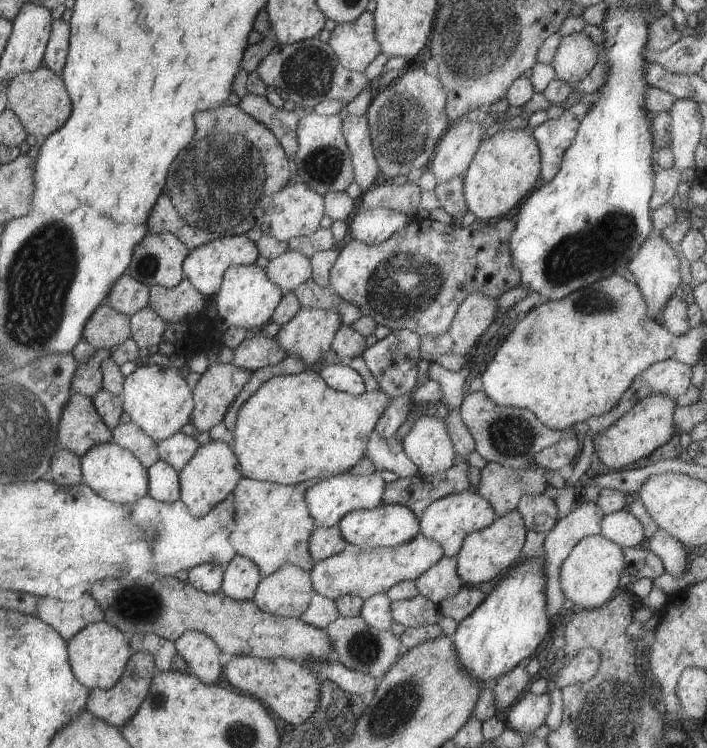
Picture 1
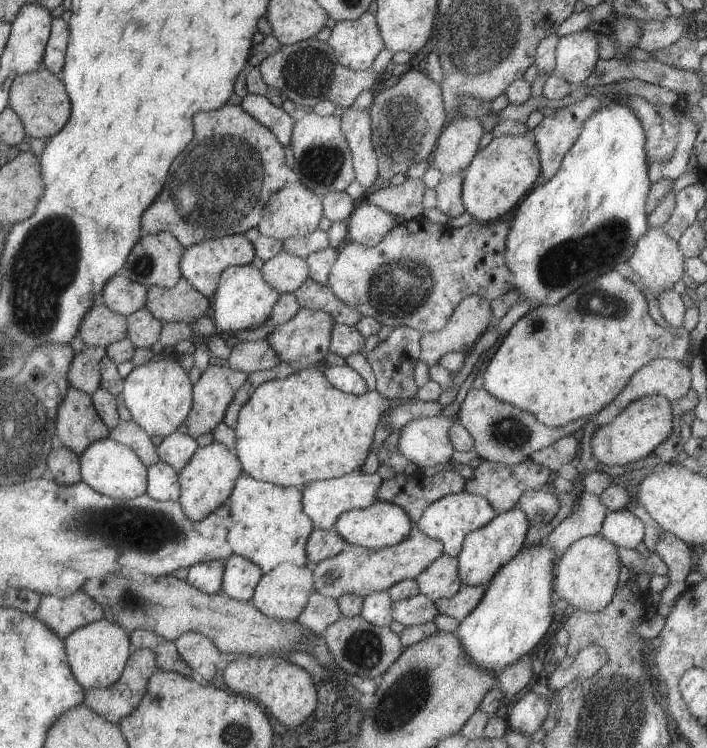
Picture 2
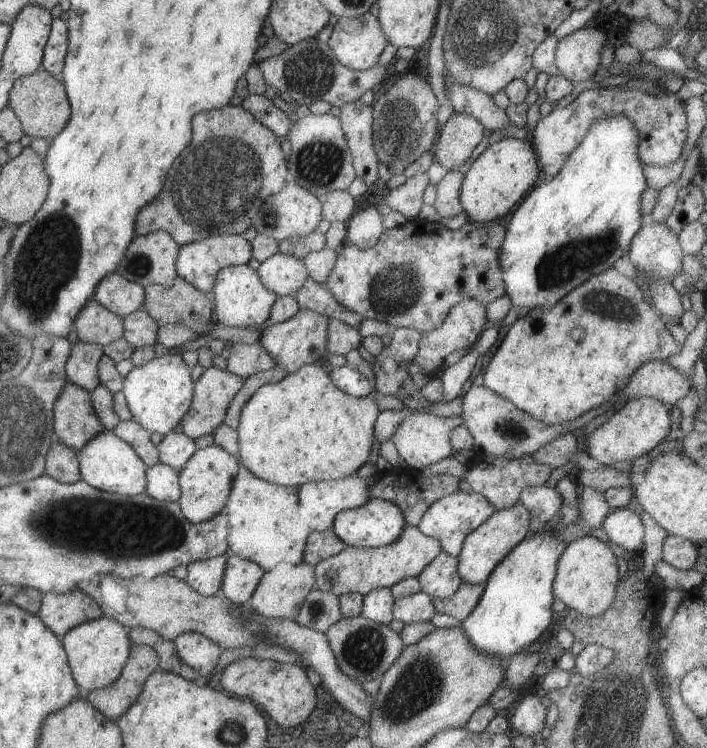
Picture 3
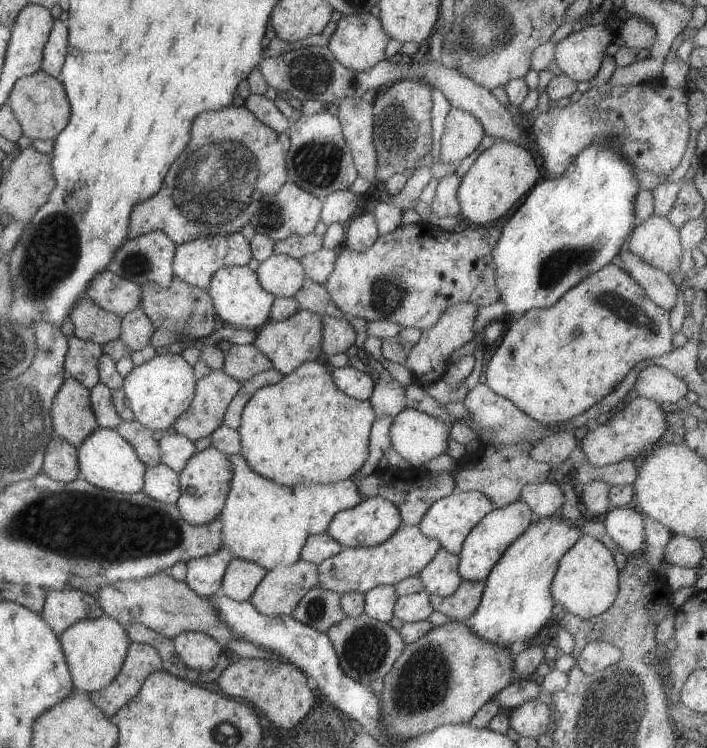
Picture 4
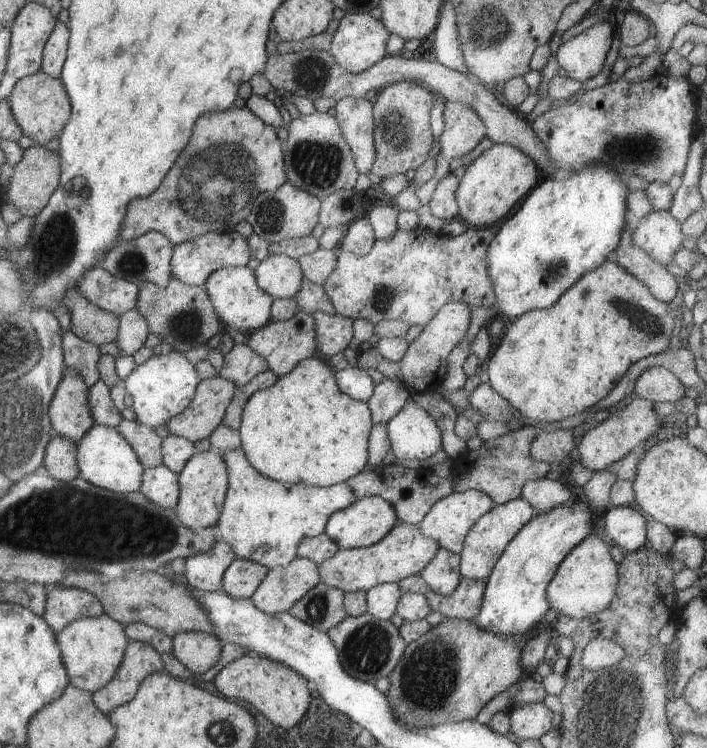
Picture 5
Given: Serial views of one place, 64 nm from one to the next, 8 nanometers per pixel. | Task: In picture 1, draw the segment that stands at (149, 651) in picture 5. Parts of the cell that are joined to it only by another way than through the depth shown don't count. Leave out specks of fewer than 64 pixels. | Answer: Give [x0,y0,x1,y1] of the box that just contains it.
[86,652,160,728]

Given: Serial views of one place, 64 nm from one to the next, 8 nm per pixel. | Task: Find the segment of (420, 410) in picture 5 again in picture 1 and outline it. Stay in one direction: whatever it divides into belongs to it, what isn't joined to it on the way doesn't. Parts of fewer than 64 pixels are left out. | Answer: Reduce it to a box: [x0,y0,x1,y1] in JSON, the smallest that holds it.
[401,415,457,475]

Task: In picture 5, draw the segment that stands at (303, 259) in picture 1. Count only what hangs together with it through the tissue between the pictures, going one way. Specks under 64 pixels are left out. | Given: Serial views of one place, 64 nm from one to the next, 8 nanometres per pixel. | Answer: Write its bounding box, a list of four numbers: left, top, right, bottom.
[254,254,304,299]

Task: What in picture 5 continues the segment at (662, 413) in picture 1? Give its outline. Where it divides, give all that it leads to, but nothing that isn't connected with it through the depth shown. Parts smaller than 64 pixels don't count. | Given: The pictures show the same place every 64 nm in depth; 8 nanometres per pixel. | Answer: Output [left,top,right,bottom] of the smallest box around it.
[576,396,660,471]

